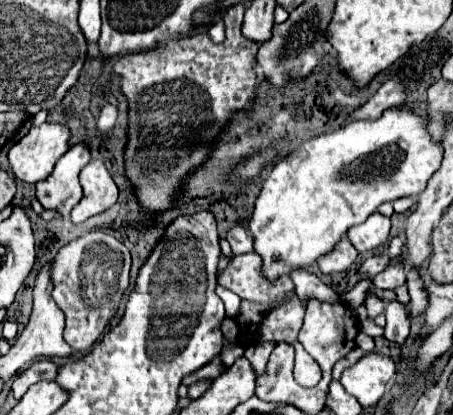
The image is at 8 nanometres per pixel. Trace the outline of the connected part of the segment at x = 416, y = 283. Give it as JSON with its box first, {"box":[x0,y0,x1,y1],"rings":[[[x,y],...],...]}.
{"box":[407,278,427,316],"rings":[[[415,278],[415,280],[409,280],[407,286],[409,286],[409,294],[411,294],[409,314],[411,314],[411,316],[417,316],[417,314],[421,314],[421,312],[425,310],[425,306],[427,306],[425,284],[421,282],[421,278]]]}

